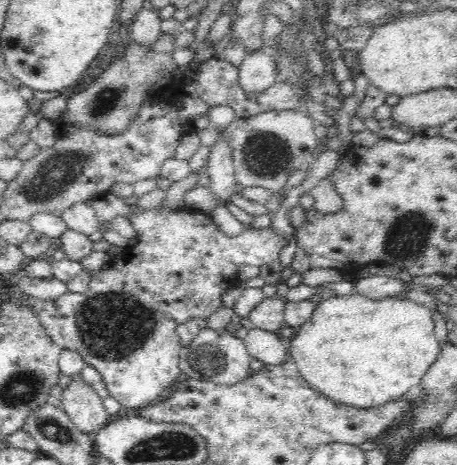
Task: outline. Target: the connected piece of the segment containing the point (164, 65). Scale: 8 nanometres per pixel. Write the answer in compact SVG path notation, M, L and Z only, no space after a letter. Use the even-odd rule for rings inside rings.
M161 34L155 45L144 48L131 41L121 54L84 90L67 94L66 116L75 126L84 126L97 134L123 134L148 96L148 90L161 76L173 77L178 67L173 59L177 36Z

